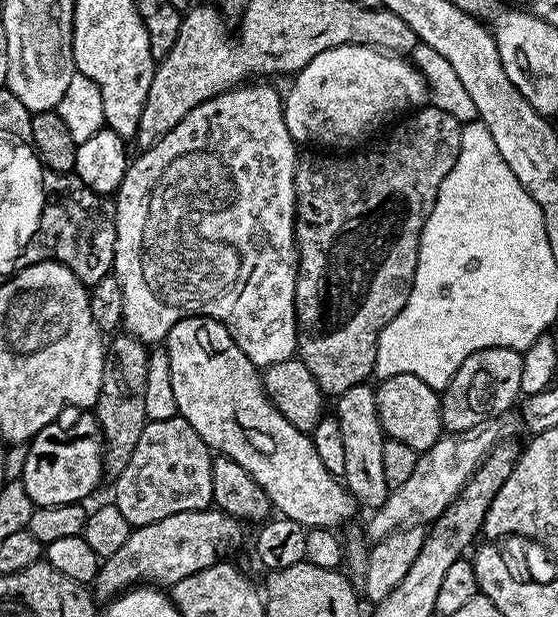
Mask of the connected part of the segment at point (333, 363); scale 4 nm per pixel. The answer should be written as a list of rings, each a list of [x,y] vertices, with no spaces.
[[[424,105],[412,110],[406,118],[399,122],[390,128],[392,131],[388,139],[373,144],[368,151],[359,151],[356,155],[319,153],[323,155],[317,156],[316,159],[307,159],[304,163],[302,160],[295,169],[295,214],[297,216],[295,242],[299,249],[299,272],[295,282],[295,320],[299,326],[297,355],[303,360],[309,373],[313,373],[317,385],[327,397],[338,397],[341,393],[345,393],[345,389],[353,389],[353,385],[372,378],[379,333],[385,329],[385,325],[389,325],[389,321],[393,321],[393,317],[397,317],[397,313],[401,313],[401,309],[405,309],[405,301],[409,301],[409,293],[417,269],[423,226],[429,213],[433,213],[433,205],[437,201],[441,181],[445,181],[445,177],[449,177],[449,169],[453,169],[453,165],[457,165],[457,157],[461,153],[461,133],[464,124],[459,123],[457,117],[445,113],[445,109],[434,105]]]

